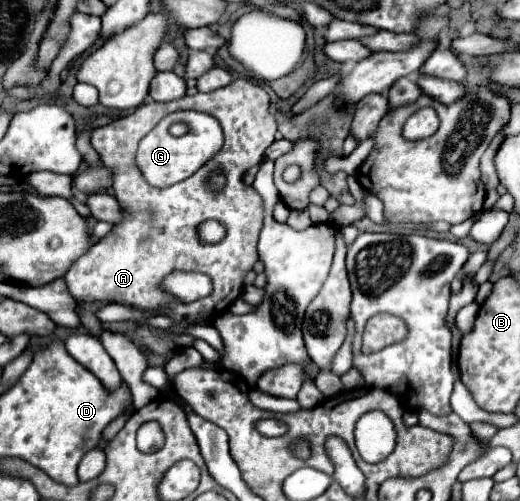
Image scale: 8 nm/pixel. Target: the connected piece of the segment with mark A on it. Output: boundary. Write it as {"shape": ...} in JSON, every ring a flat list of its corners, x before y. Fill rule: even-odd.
{"shape":[[235,79,231,85,213,93,197,93,171,103,141,105,129,115,117,119,117,123,95,129,91,133,91,145,105,165,115,169,115,197,127,215,107,237,93,243,91,249,67,271,65,283,73,299,81,303,101,301,133,305,155,315,171,317,173,327,165,333,175,337,183,335,189,325,211,325,211,319,229,309,229,305,241,295,243,277,259,261,257,239,263,227,263,203,261,195,257,195,251,185,243,183,243,175,249,167,263,161,265,149,275,141,275,133,277,123,269,113,269,93,249,79],[181,107,209,113,221,121,225,145,217,157,208,161,193,177,167,189,155,189,137,171,133,157,139,141,165,115,179,111],[213,171,223,171,223,191,201,189],[207,219,217,219,227,227,227,237,217,245,201,245,195,235,195,227],[173,271,199,271,209,275,212,293,189,305,183,305,172,295,163,295,159,283]]}

